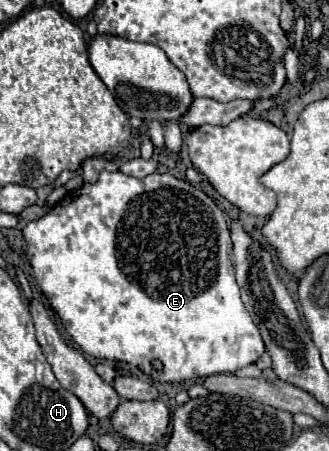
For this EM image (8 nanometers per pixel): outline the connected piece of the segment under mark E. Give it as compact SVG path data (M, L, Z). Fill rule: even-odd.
M103 170L95 184L83 184L75 192L69 192L43 218L39 218L37 222L29 222L23 228L23 238L27 242L27 256L29 256L33 276L37 280L41 292L51 302L53 310L59 314L59 318L61 318L65 330L71 334L71 338L81 346L81 350L85 354L89 354L93 358L105 358L105 360L133 364L141 372L145 372L147 376L151 376L153 380L159 380L159 382L187 382L193 378L207 378L211 374L233 374L235 370L253 364L265 352L261 334L239 296L239 286L235 282L235 268L233 268L233 260L231 260L233 244L231 244L231 234L227 228L225 216L203 190L193 188L185 180L177 180L171 174L157 174L157 172L139 180L133 176L125 176L121 172ZM155 360L159 360L163 364L161 370L153 368Z

